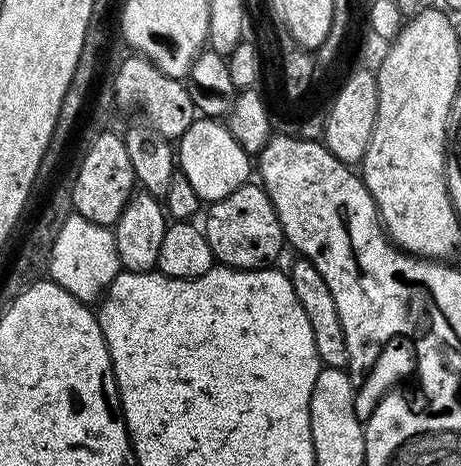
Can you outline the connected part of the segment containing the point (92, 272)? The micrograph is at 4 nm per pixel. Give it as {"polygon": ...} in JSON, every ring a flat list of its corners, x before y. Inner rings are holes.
{"polygon":[[76,213,68,214,51,245,47,256,50,280,58,283,79,301,92,303,102,298,107,288,121,271,114,232,108,226,96,225]]}

